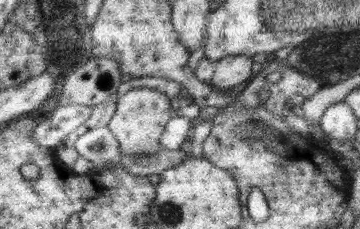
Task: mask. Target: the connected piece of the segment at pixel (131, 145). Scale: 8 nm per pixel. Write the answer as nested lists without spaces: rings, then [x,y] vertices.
[[[133,88],[116,100],[116,111],[108,122],[107,128],[117,139],[122,156],[149,156],[161,150],[159,137],[165,125],[173,116],[170,98],[152,88]]]

